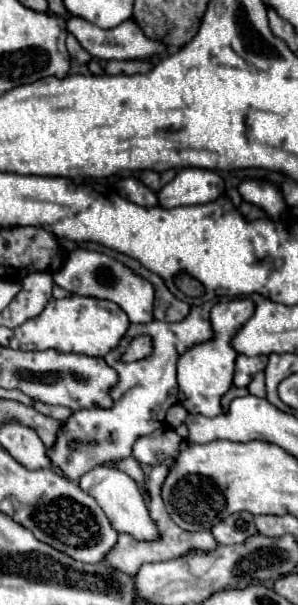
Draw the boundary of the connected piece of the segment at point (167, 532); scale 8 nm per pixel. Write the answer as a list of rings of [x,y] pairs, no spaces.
[[[153,466],[149,482],[147,482],[147,490],[149,490],[149,512],[153,514],[153,520],[157,522],[159,530],[161,530],[161,538],[157,542],[137,542],[135,538],[129,538],[129,534],[119,534],[117,544],[109,550],[109,554],[105,556],[107,564],[119,572],[125,572],[129,576],[137,574],[137,570],[141,568],[141,564],[145,562],[165,562],[165,560],[175,560],[179,556],[185,556],[191,550],[203,550],[203,552],[211,552],[217,548],[217,540],[213,538],[211,532],[187,532],[183,528],[179,528],[171,516],[165,510],[165,504],[161,500],[161,486],[165,482],[167,476],[167,468],[165,466]]]

